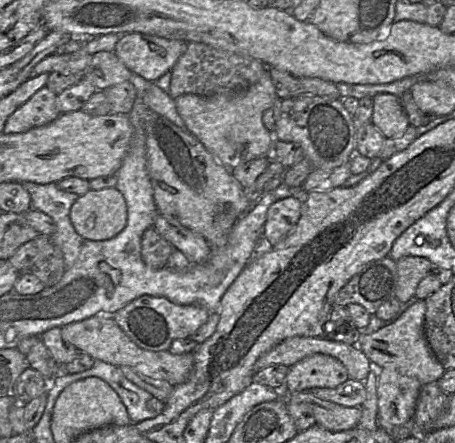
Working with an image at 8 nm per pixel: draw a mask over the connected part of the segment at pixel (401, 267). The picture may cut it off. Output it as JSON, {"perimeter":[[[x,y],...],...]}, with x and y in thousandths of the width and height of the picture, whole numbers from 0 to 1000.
{"perimeter":[[[895,578],[870,589],[873,639],[868,670],[881,684],[912,670],[921,637],[943,616],[952,596],[932,580]]]}

